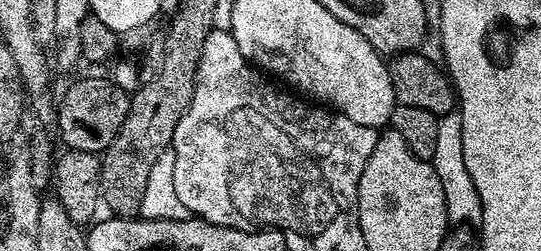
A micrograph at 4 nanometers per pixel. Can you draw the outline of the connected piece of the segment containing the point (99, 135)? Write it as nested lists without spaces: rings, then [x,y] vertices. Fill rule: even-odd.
[[[109,76],[82,77],[74,81],[57,102],[58,122],[56,132],[62,136],[63,146],[76,151],[101,154],[112,139],[124,127],[124,119],[130,110],[131,94],[122,90]]]

